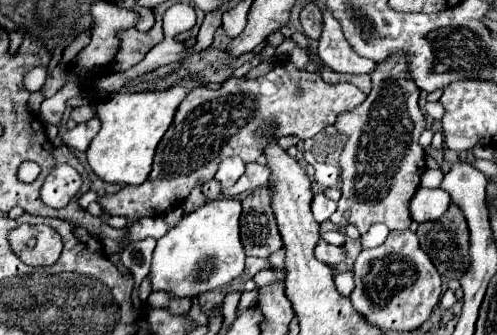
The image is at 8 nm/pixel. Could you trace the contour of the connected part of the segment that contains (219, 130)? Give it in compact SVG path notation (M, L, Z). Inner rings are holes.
M289 60L277 62L277 66L271 72L267 72L255 80L229 78L221 84L219 90L197 88L177 108L173 124L169 126L167 134L163 136L161 144L157 146L157 154L155 154L149 178L139 186L125 186L117 194L104 195L97 202L103 210L112 216L127 216L129 220L143 218L143 216L151 216L151 218L163 216L165 210L183 202L197 184L209 182L215 176L221 160L225 160L229 156L239 156L243 162L255 162L263 154L263 148L267 146L267 142L271 142L271 138L263 134L263 128L275 126L273 138L295 134L301 140L307 140L307 138L313 138L317 132L321 132L325 126L335 124L337 114L359 106L363 100L365 100L365 94L353 84L327 84L321 80L321 76L317 72L299 70ZM297 86L303 88L303 94L299 98L295 98Z

